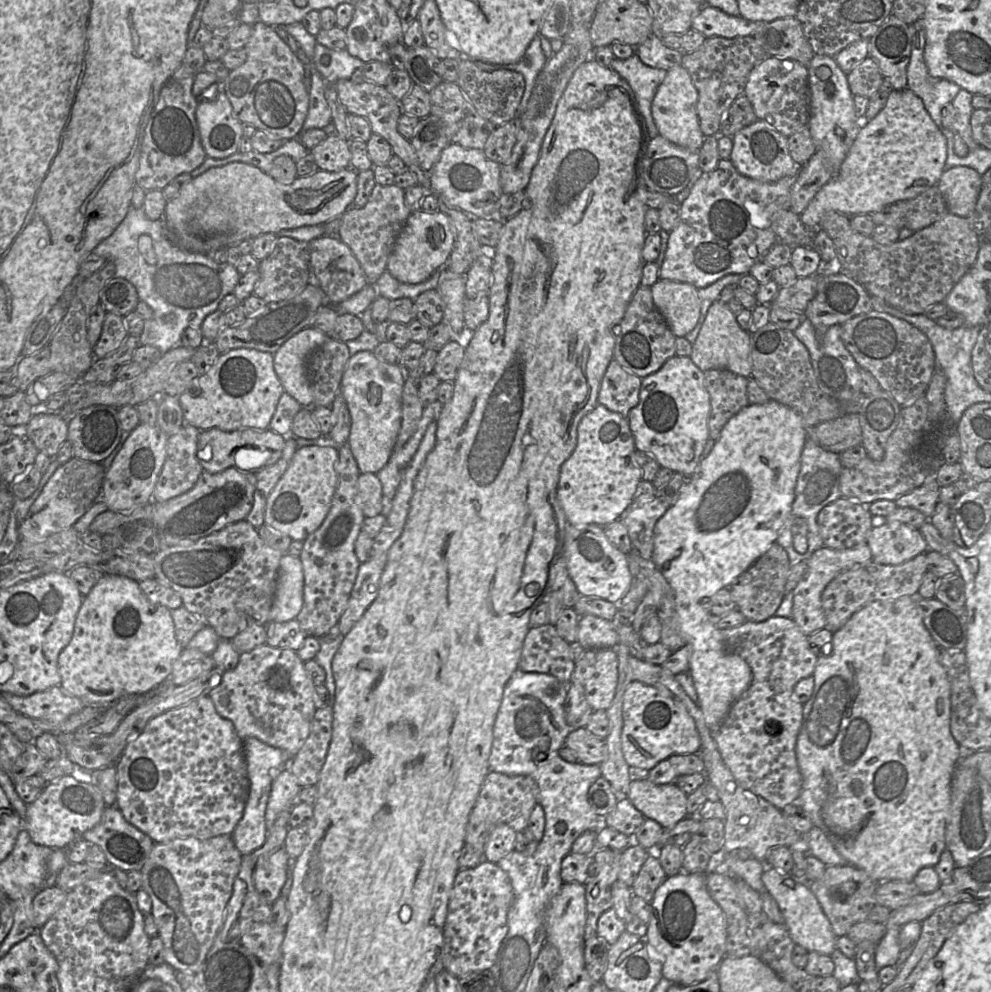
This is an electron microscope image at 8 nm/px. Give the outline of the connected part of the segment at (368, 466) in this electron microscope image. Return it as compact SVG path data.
M373 351L357 352L347 362L339 393L350 413L351 428L347 443L360 473L378 473L393 452L401 428L405 379L406 373L399 364L384 362Z

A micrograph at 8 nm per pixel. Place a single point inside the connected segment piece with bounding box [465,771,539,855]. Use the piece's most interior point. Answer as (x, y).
(506, 799)

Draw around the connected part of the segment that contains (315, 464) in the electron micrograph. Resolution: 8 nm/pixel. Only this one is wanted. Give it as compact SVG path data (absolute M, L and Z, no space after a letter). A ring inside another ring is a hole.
M329 446L298 448L290 463L268 496L264 524L271 530L304 541L324 521L336 490L338 449Z

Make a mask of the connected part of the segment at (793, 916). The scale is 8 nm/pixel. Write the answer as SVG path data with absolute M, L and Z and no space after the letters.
M764 861L763 883L767 891L777 902L784 916L785 926L795 944L799 944L808 952L815 951L824 955L831 955L837 948L837 938L831 923L825 915L810 886L802 884L790 872L782 871L770 866Z

